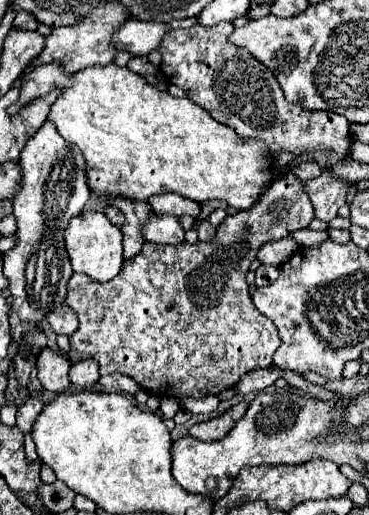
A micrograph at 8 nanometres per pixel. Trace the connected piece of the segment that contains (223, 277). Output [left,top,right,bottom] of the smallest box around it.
[65,173,313,397]

